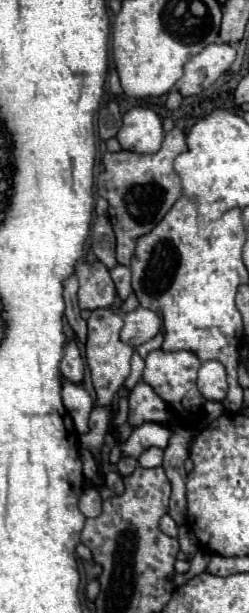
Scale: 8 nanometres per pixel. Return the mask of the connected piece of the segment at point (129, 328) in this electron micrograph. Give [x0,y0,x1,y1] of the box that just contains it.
[120,307,162,347]

